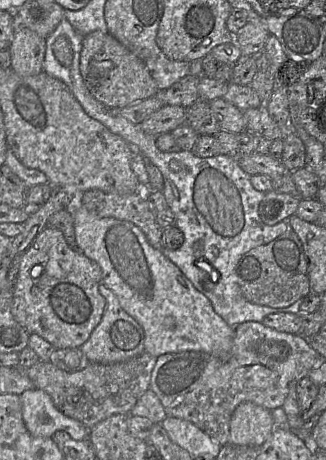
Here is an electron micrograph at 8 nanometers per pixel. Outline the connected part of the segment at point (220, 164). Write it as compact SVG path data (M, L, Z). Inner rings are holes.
M63 18L45 39L43 71L62 81L88 116L123 138L162 173L162 193L175 214L175 226L184 235L184 241L179 248L162 248L162 253L210 300L215 313L231 327L247 321L262 322L265 316L272 313L299 314L303 298L287 307L274 308L254 304L243 297L236 280L236 265L240 258L251 249L267 244L288 231L289 218L274 225L262 222L258 209L264 193L252 186L250 175L240 167L237 157L218 154L202 158L194 155L192 151L184 150L162 152L156 146L156 137L146 134L139 124L113 115L109 108L91 95L83 81L79 68L82 39L83 36ZM197 242L200 243L200 249L194 250ZM200 259L205 260L210 267L199 268L196 262Z

